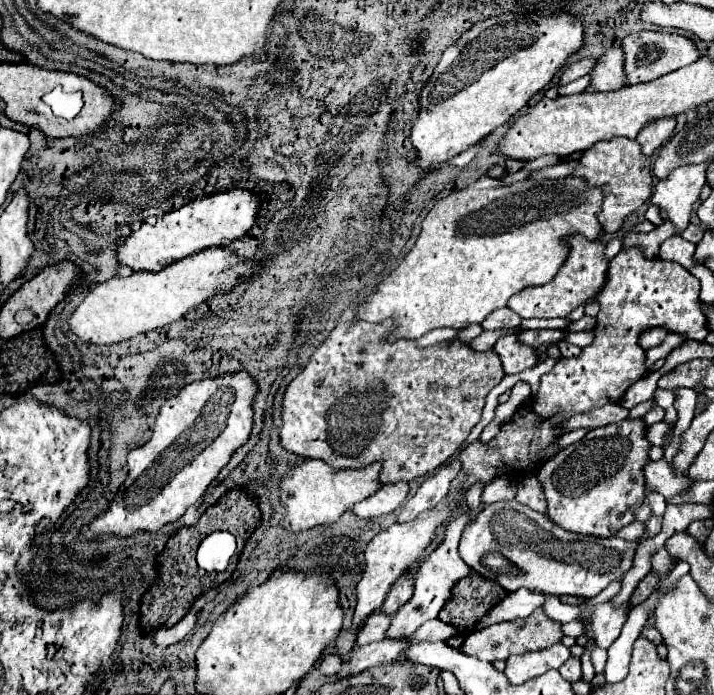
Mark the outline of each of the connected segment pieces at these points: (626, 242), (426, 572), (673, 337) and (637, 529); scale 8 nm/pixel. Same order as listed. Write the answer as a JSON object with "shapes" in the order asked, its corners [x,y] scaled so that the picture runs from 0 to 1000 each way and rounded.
{"shapes":[[[[926,304],[929,309],[929,324],[923,324],[920,329],[915,329],[912,335],[881,335],[875,344],[873,344],[873,358],[884,358],[884,355],[892,355],[901,361],[901,367],[906,373],[917,373],[920,364],[923,364],[923,355],[929,347],[934,347],[943,335],[945,335],[945,327],[934,318],[934,306]]],[[[648,735],[648,738],[643,738],[640,744],[634,744],[629,750],[620,781],[590,810],[590,816],[581,827],[581,853],[578,853],[578,859],[548,891],[548,902],[542,905],[545,917],[576,914],[594,895],[612,889],[616,878],[623,873],[623,865],[629,865],[629,853],[634,850],[634,842],[640,842],[640,836],[646,836],[646,830],[657,830],[657,824],[662,824],[662,819],[657,819],[657,813],[651,813],[651,807],[640,796],[643,773],[646,773],[654,750],[657,750],[657,735]]],[[[940,476],[923,499],[915,499],[915,502],[903,505],[903,511],[906,511],[906,537],[912,537],[912,528],[915,528],[915,522],[917,522],[920,517],[934,514],[934,511],[937,511],[945,499],[951,499],[957,491],[962,491],[959,482],[951,482],[951,479],[943,479],[943,476]]],[[[887,750],[884,755],[873,758],[873,761],[870,761],[870,767],[864,767],[864,773],[875,776],[875,778],[892,778],[892,776],[898,776],[898,773],[901,773],[901,767],[903,767],[903,753]]]]}

